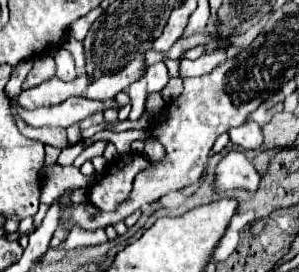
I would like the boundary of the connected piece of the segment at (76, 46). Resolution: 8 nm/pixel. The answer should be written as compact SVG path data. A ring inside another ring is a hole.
M66 36L62 40L61 44L68 44L68 49L75 60L76 70L80 70L80 74L84 74L84 47L82 42L71 36Z

